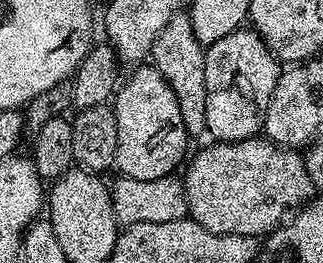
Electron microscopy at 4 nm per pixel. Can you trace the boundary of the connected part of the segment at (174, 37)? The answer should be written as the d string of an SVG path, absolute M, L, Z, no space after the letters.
M189 16L185 20L178 20L178 24L174 24L174 28L170 28L170 32L160 30L157 40L154 42L152 49L152 63L154 67L160 70L160 74L164 76L164 82L168 82L168 86L172 86L172 94L176 96L176 102L180 104L180 118L184 118L184 126L186 127L187 137L194 138L194 136L203 135L206 132L206 115L208 114L208 86L206 85L206 79L204 78L204 66L206 65L206 53L204 46L197 40L196 34L193 33L193 28L186 28L186 22L190 19Z

